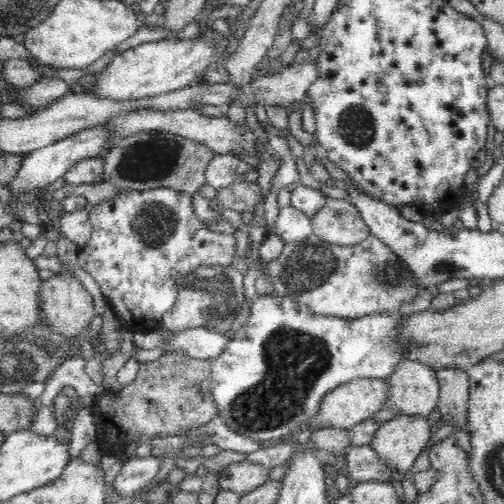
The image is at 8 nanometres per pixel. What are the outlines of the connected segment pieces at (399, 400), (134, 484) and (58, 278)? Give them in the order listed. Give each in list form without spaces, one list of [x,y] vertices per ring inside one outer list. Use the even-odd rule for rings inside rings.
[[[415,360],[405,361],[392,376],[384,378],[390,383],[390,396],[388,396],[386,408],[396,410],[398,415],[428,417],[432,410],[437,409],[440,400],[440,379],[436,372],[437,370],[430,364],[415,362]]]
[[[135,455],[125,461],[110,488],[113,489],[115,498],[124,500],[142,490],[144,486],[152,482],[159,472],[161,464],[162,459],[153,455],[148,458],[140,458]]]
[[[60,272],[52,278],[47,279],[42,284],[40,290],[42,297],[42,321],[48,323],[52,332],[65,334],[66,337],[80,335],[84,328],[88,328],[90,324],[99,322],[98,315],[94,310],[94,298],[92,294],[80,283],[75,275]]]

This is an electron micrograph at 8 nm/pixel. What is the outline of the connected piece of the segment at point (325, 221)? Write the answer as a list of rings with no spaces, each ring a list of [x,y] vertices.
[[[328,198],[328,204],[312,219],[313,233],[322,241],[340,246],[358,244],[371,234],[352,201]]]

